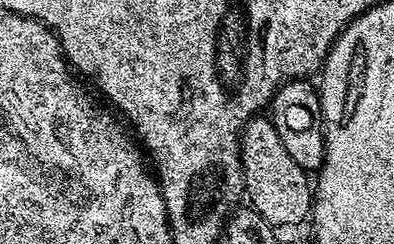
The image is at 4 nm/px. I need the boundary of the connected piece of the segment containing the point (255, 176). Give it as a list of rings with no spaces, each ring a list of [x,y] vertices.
[[[257,114],[245,122],[240,138],[240,165],[244,167],[247,203],[267,224],[300,224],[309,219],[314,195],[309,173],[290,158],[267,115]]]

